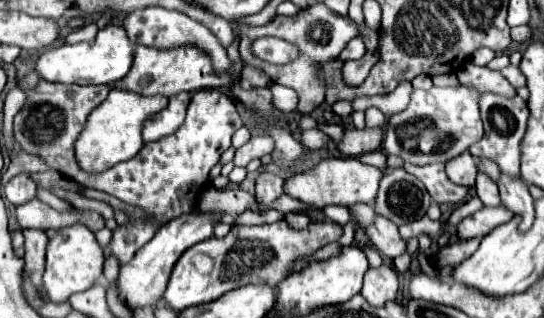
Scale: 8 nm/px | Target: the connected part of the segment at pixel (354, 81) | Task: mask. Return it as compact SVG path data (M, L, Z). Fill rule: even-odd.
M374 49L374 51L368 51L362 59L346 61L346 63L344 63L344 69L342 69L346 83L350 83L350 85L360 85L360 83L366 79L370 67L372 67L378 59L380 59L380 49Z

